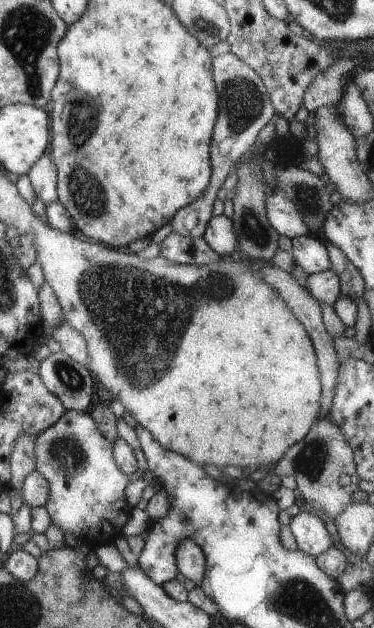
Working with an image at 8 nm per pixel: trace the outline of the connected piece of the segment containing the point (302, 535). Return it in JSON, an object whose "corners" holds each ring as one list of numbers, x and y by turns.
{"corners":[[300,512,291,519,289,526,299,550,308,556,317,558,332,546,331,536,322,518,311,512]]}

